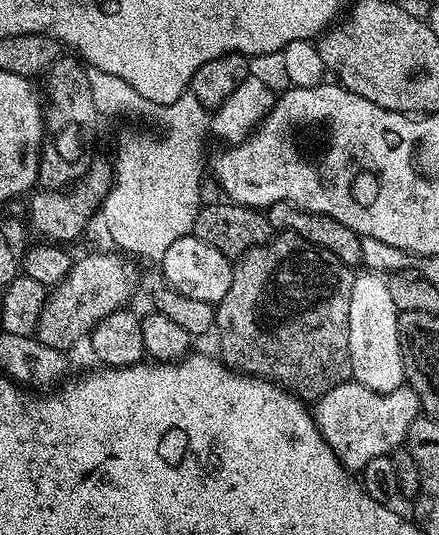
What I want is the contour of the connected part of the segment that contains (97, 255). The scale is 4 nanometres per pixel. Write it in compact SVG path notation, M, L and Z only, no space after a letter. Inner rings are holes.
M95 252L74 261L69 274L47 293L34 337L45 346L67 350L70 344L92 333L113 311L122 309L135 288L135 268L126 255L115 252Z

